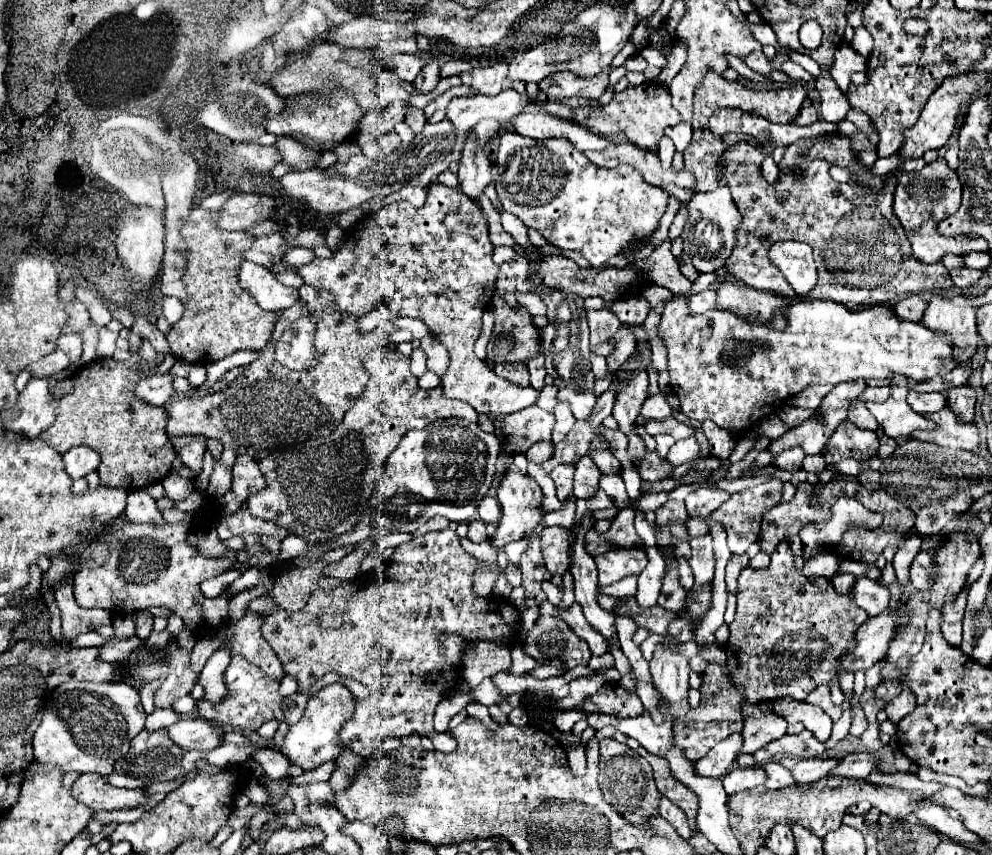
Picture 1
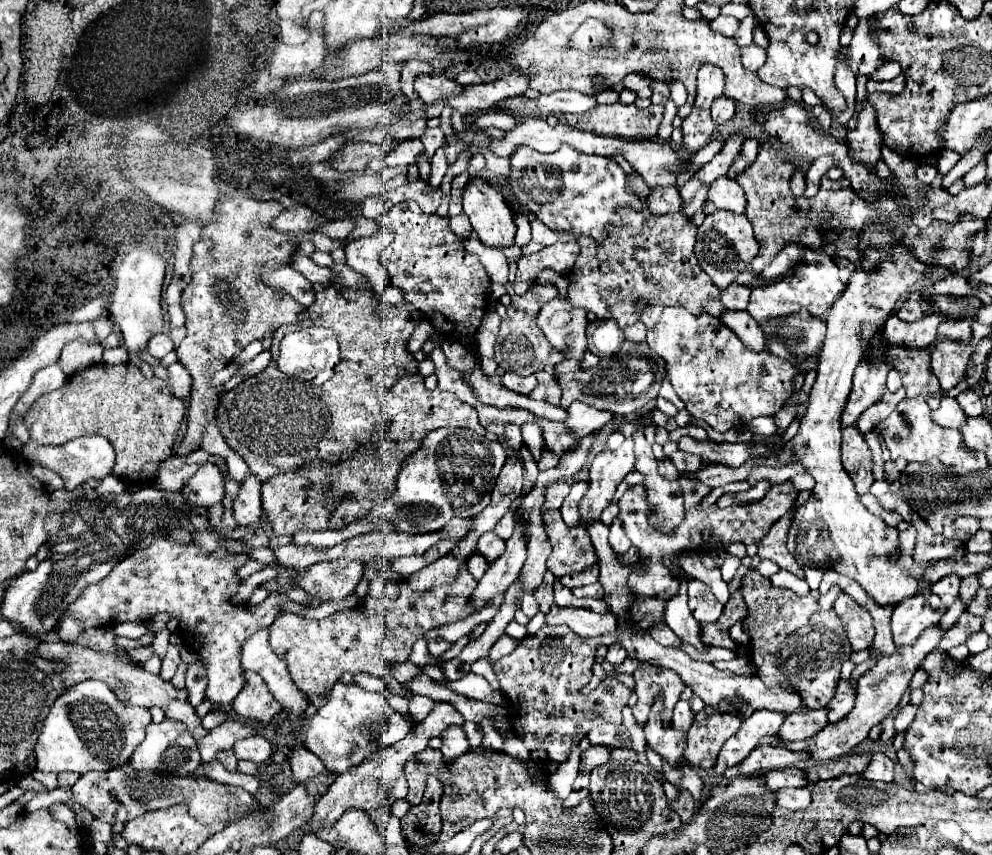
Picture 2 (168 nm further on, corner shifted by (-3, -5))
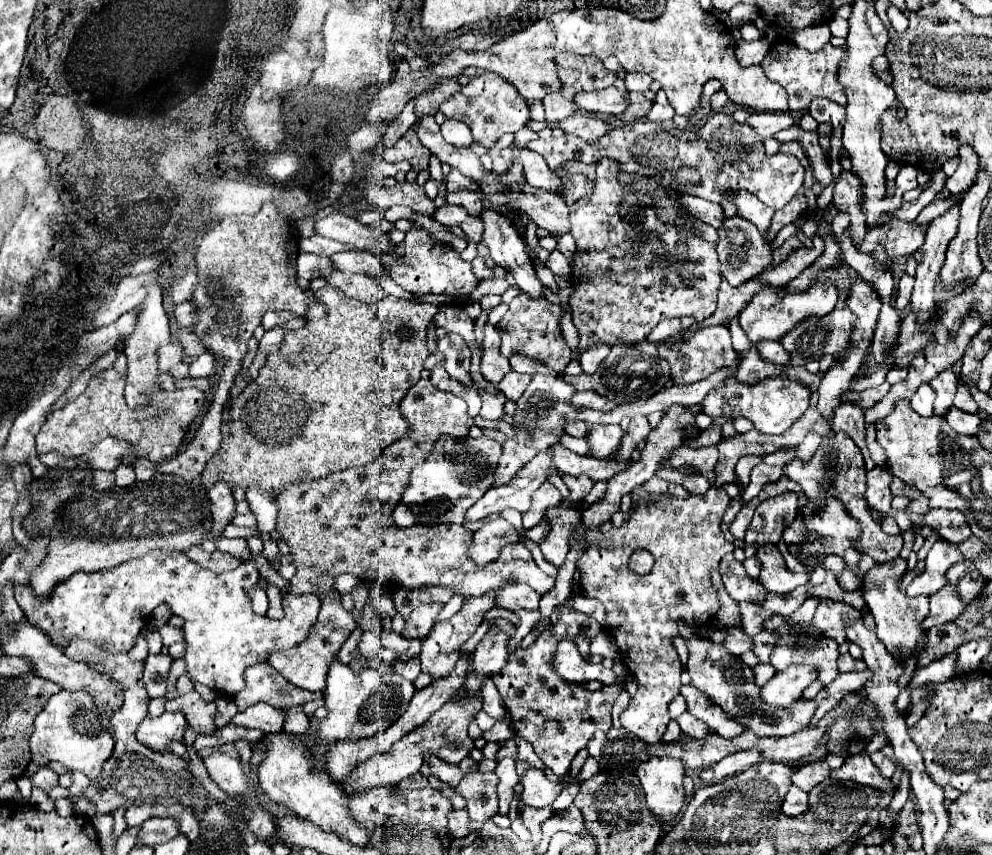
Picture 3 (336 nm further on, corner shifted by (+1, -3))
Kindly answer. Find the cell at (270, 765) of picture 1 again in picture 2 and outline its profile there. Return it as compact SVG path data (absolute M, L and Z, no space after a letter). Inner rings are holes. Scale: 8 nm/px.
M250 736L236 742L234 752L240 760L252 760L256 764L264 764L272 754L272 746L264 736Z

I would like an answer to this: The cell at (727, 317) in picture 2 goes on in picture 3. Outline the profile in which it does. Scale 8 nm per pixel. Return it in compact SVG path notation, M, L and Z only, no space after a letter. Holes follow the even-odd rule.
M758 340L754 346L760 352L760 356L772 364L786 364L790 360L788 352L778 340Z

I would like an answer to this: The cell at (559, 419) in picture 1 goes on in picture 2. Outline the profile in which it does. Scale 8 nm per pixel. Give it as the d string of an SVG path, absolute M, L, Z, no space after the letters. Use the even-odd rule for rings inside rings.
M572 402L568 408L568 422L566 426L576 434L576 436L588 436L596 430L600 430L602 426L606 426L608 422L614 420L614 414L608 410L596 410L596 408L588 408L582 402Z

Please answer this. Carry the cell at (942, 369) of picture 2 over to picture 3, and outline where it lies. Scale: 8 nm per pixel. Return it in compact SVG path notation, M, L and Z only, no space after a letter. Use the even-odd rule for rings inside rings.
M952 368L944 370L940 376L936 376L930 386L936 392L936 400L934 400L934 414L936 416L944 416L944 412L948 412L948 408L952 408L952 396L956 394L956 386L958 386L960 378L956 376L956 372Z

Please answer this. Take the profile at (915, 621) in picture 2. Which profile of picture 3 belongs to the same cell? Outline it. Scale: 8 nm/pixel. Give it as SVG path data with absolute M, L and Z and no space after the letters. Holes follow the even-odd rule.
M940 588L936 594L930 596L930 614L922 620L922 628L932 628L936 624L952 622L964 612L966 604L962 604L956 596L954 588Z

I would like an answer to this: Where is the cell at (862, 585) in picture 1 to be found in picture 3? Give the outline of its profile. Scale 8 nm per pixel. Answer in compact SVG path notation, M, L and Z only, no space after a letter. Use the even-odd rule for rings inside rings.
M822 600L812 622L816 622L822 634L834 638L838 644L844 644L848 640L846 626L856 624L860 620L862 620L862 614L854 606L846 602L836 602L836 600Z

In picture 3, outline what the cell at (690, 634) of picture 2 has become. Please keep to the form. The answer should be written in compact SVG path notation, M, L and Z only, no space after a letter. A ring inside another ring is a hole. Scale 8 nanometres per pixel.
M678 620L678 634L686 640L686 646L690 650L686 668L690 674L694 674L692 684L696 688L704 690L712 698L712 702L722 706L734 720L744 724L748 730L756 732L758 736L786 736L786 734L802 730L810 722L810 718L814 716L816 704L806 702L806 700L798 700L796 704L792 704L792 708L772 708L772 706L764 704L760 700L758 688L752 682L750 666L746 666L746 670L744 670L736 662L736 658L728 650L724 650L722 644L714 644L708 638L702 640L696 634L694 626L686 624L686 620Z

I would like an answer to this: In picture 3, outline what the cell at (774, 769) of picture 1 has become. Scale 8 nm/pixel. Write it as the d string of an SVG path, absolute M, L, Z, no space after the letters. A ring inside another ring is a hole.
M792 786L782 802L782 812L786 816L800 816L808 810L808 794L798 790L796 786Z

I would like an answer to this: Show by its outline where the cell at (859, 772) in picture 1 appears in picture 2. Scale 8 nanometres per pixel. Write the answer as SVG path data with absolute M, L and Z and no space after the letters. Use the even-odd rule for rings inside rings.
M874 752L872 760L864 772L864 776L868 780L880 780L880 782L892 782L894 780L894 762L882 754L882 752Z

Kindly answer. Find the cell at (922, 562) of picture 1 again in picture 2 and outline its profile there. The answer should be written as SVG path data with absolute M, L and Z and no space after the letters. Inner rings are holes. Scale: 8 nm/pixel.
M950 574L950 576L944 576L942 580L938 580L936 584L932 584L932 586L930 586L930 590L932 590L934 594L940 594L942 602L944 602L944 604L950 608L950 606L954 604L956 596L958 596L960 582L962 582L962 578L960 578L960 576Z

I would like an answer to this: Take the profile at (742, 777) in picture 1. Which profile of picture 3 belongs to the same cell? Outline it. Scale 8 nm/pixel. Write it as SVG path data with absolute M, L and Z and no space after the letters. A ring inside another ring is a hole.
M830 754L822 762L808 762L808 764L796 766L796 770L792 774L792 784L804 792L810 792L818 782L828 778L828 772L832 768L838 768L840 764L842 764L842 756Z

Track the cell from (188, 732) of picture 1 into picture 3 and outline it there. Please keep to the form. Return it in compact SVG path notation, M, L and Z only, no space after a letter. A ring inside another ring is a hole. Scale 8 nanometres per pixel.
M254 704L244 712L238 712L232 718L232 724L244 728L258 728L264 734L278 734L282 732L284 710L276 710L270 704Z

